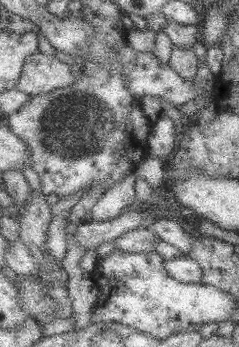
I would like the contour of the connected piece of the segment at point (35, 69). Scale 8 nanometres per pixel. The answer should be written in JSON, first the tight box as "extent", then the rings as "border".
{"extent":[17,53,77,96],"border":[[[37,53],[27,58],[17,89],[39,96],[71,86],[77,80],[71,65],[61,62],[55,56]]]}

